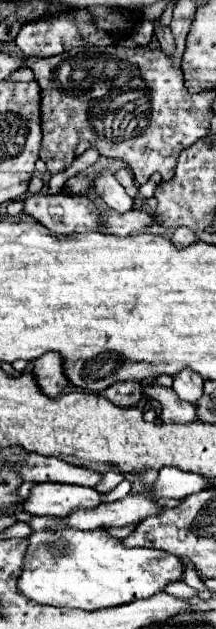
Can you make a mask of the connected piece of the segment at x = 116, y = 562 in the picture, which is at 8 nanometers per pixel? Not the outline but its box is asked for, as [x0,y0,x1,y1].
[18,529,184,611]

